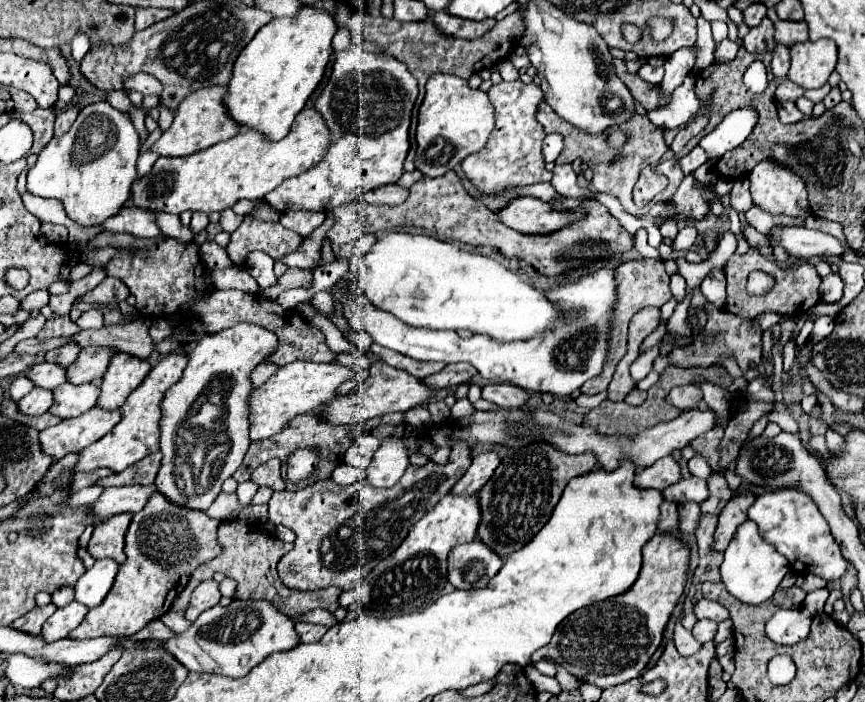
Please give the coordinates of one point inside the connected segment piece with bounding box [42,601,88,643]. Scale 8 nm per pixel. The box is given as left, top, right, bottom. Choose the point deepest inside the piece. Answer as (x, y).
(64, 620)

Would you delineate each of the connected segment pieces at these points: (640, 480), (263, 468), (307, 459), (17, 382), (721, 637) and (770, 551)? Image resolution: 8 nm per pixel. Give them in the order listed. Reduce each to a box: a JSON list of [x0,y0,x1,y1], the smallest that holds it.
[[634,457,682,489],[252,459,286,491],[286,449,318,483],[8,375,34,401],[714,620,733,644],[720,521,790,605]]

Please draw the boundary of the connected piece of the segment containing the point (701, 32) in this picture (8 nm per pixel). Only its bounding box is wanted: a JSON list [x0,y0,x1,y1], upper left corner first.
[694,17,716,71]

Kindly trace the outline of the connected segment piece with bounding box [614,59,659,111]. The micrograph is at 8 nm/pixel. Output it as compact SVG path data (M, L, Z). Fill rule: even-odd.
M614 59L614 67L616 67L616 75L624 81L624 85L628 87L632 97L639 101L646 110L651 111L653 107L658 107L658 86L647 83L644 79L640 79L638 75L630 75L624 67L624 61L620 61L620 59Z

